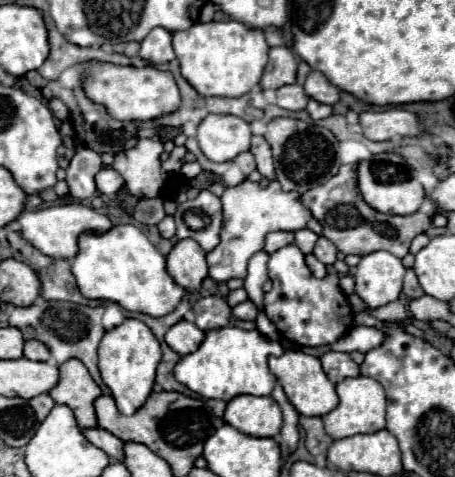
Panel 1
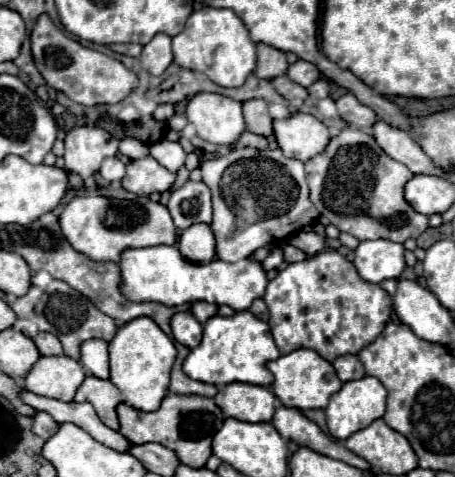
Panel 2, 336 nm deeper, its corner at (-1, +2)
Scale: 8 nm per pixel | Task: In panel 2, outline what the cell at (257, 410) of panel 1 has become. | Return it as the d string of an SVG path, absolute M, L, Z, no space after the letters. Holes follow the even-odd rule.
M231 382L219 388L215 396L215 404L229 418L237 418L243 422L271 422L277 400L273 392L265 386Z

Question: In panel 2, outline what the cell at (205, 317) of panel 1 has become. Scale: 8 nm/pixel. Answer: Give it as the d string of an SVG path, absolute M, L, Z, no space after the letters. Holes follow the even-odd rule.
M195 302L193 306L191 306L191 312L193 312L193 316L201 322L201 324L205 324L211 316L215 316L217 314L217 304L209 304L209 302Z

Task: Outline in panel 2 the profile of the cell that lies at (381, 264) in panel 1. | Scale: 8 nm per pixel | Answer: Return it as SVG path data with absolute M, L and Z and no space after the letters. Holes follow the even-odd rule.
M365 240L355 248L355 268L367 282L379 284L387 278L399 278L405 260L403 244L391 240Z

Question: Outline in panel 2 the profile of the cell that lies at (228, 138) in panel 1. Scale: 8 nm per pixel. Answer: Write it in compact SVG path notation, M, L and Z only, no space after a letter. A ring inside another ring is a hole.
M195 94L185 116L195 126L197 136L213 144L233 144L245 132L241 104L221 94Z

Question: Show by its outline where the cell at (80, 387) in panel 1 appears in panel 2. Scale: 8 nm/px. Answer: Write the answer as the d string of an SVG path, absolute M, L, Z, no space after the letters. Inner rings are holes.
M87 376L75 394L75 402L93 404L101 422L113 430L119 430L119 420L117 420L115 408L117 408L117 404L123 402L123 396L119 394L119 390L113 382L101 380L95 376Z

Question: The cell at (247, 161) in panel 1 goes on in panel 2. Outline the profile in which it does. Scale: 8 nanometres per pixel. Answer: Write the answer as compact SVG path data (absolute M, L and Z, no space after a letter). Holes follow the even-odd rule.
M243 132L241 138L239 138L239 144L243 146L251 146L251 148L257 148L257 150L263 150L269 146L269 140L265 136L259 136L259 134L253 134L253 132Z

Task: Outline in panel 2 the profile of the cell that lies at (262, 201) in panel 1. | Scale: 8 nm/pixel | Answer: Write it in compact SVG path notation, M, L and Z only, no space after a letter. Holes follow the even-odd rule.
M237 146L223 156L203 160L199 168L213 196L211 230L217 240L217 258L225 262L247 258L265 244L281 242L319 218L309 200L303 162L287 158L279 148L255 150Z

